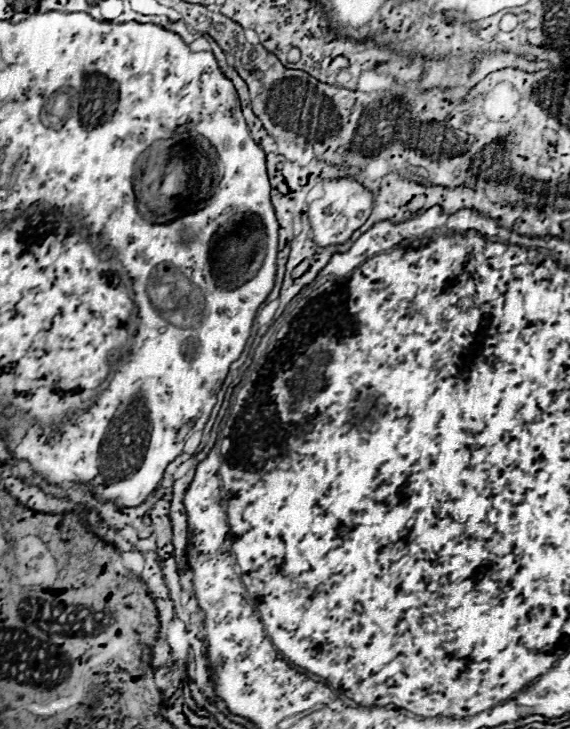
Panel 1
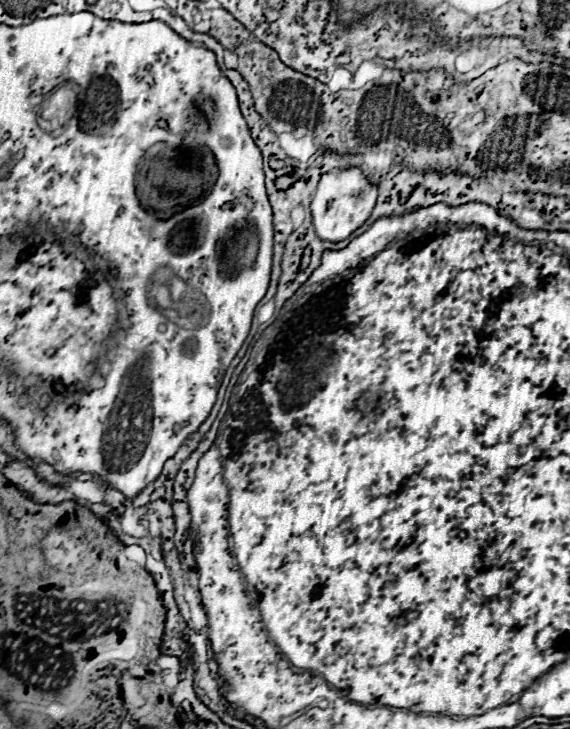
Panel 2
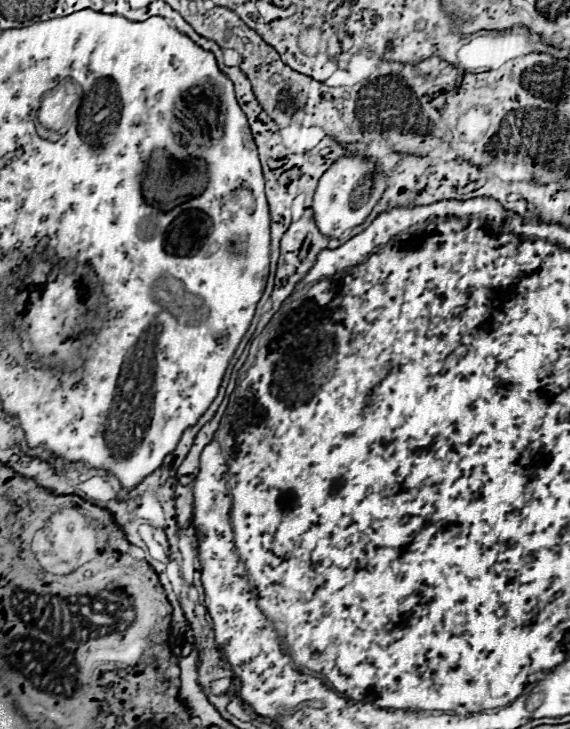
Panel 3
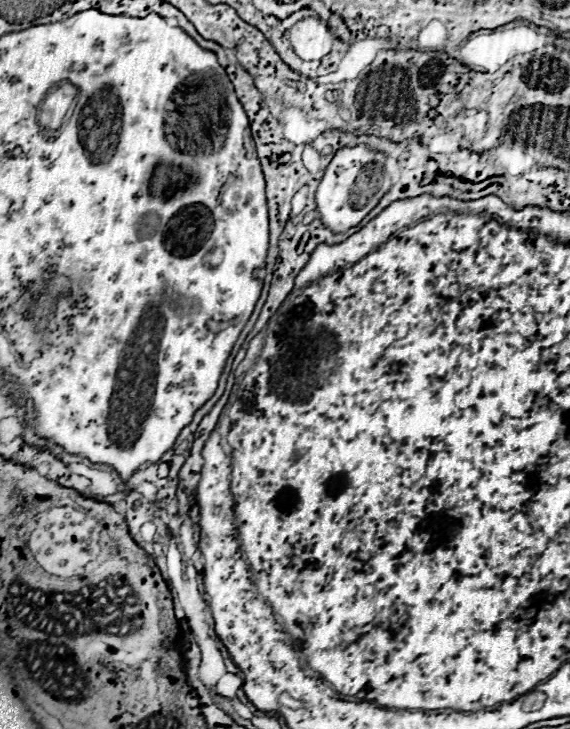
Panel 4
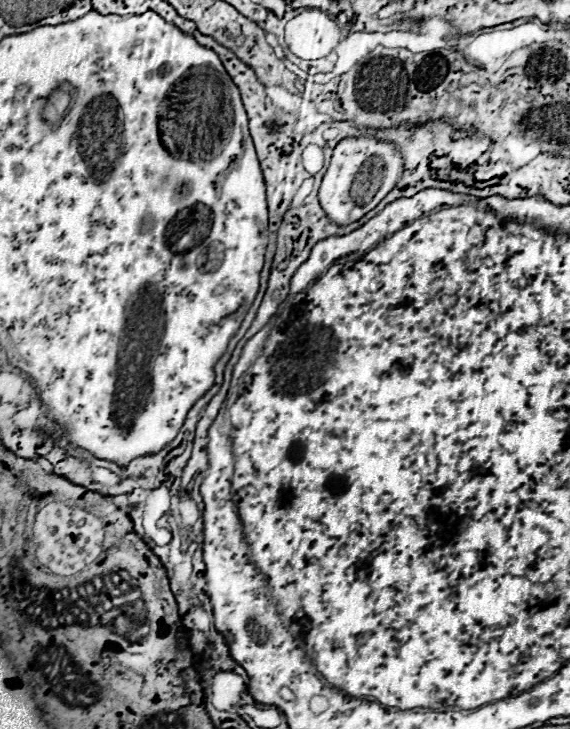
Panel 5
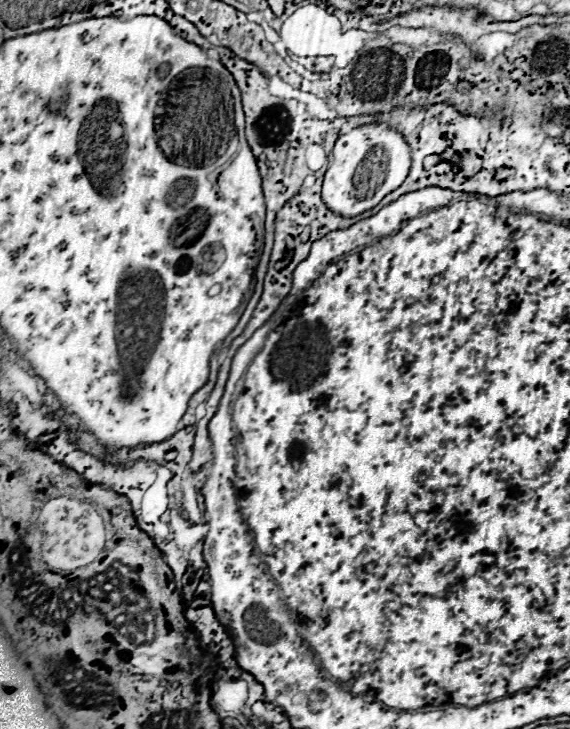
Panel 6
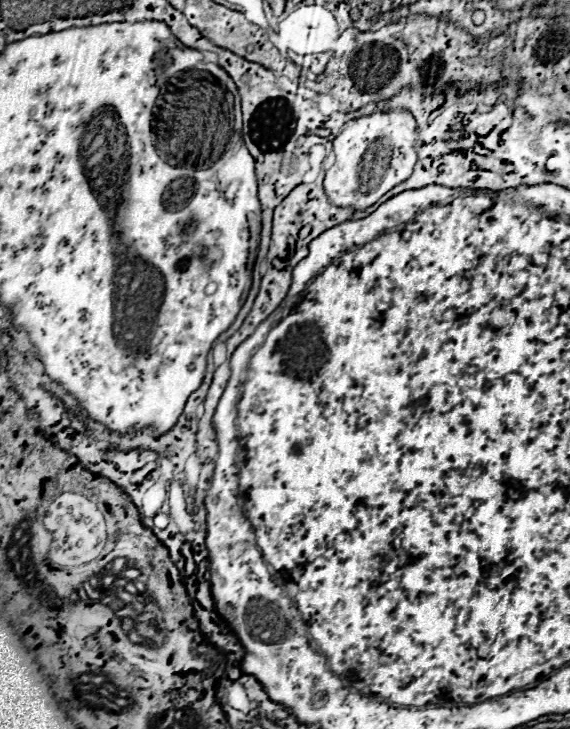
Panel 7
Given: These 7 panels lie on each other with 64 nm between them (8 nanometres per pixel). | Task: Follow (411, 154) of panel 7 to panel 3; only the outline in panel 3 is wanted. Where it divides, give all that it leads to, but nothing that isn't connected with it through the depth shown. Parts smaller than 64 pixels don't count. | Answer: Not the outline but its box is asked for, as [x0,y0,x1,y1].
[312,156,386,238]

